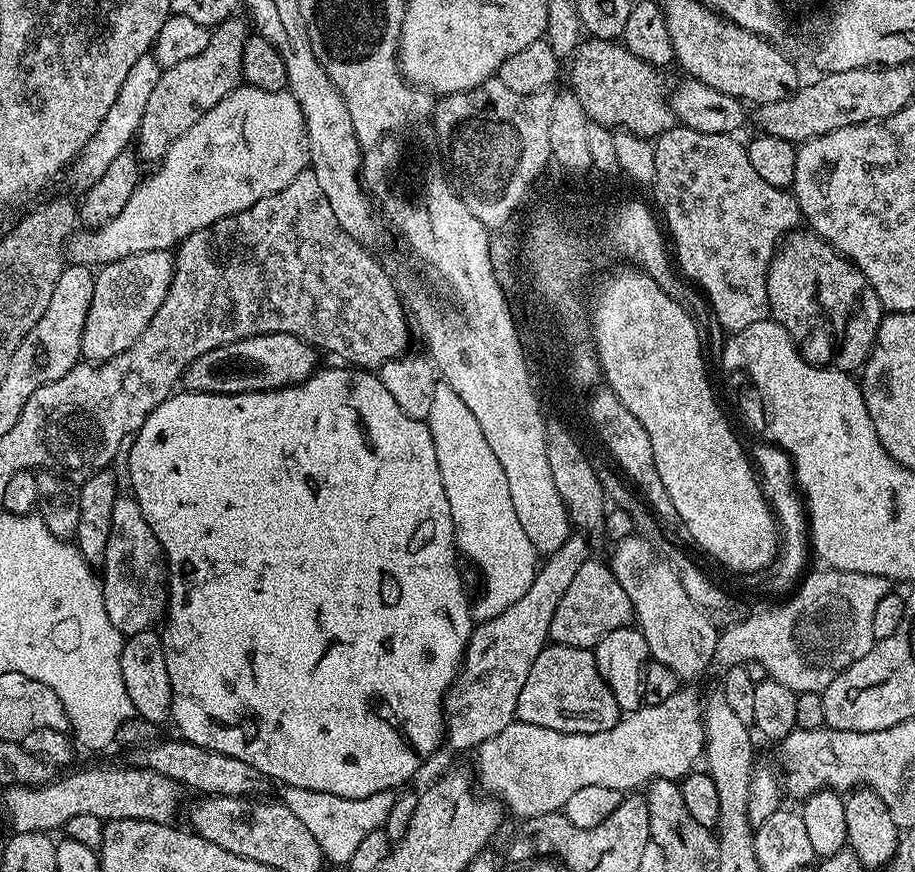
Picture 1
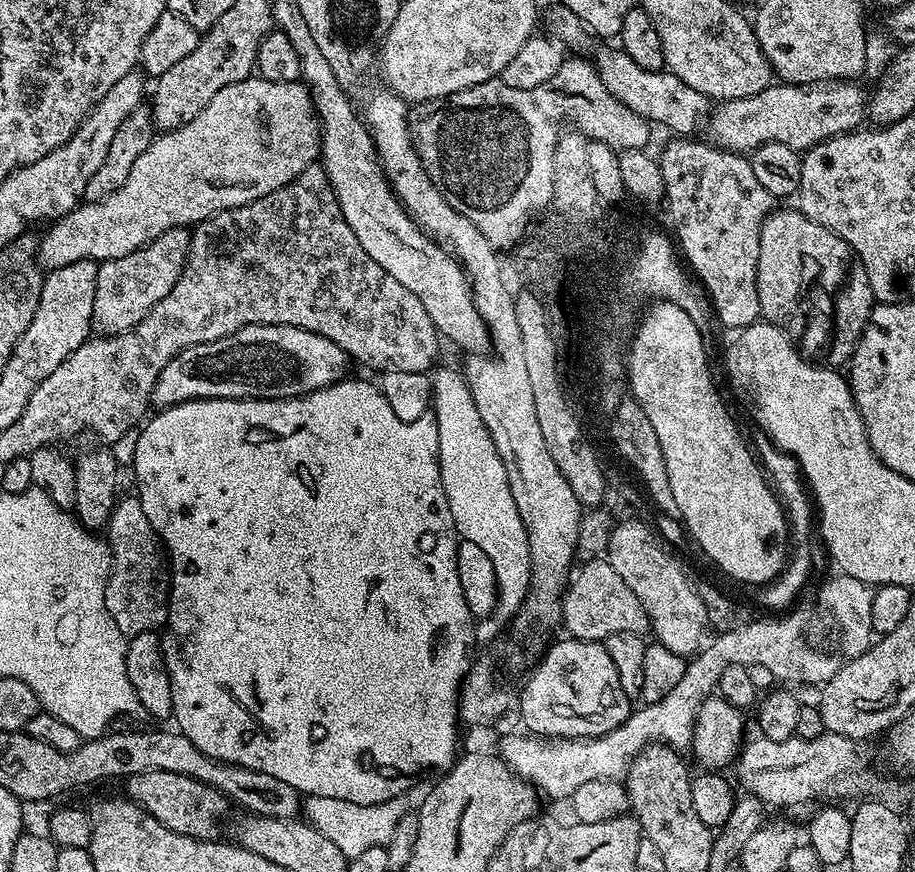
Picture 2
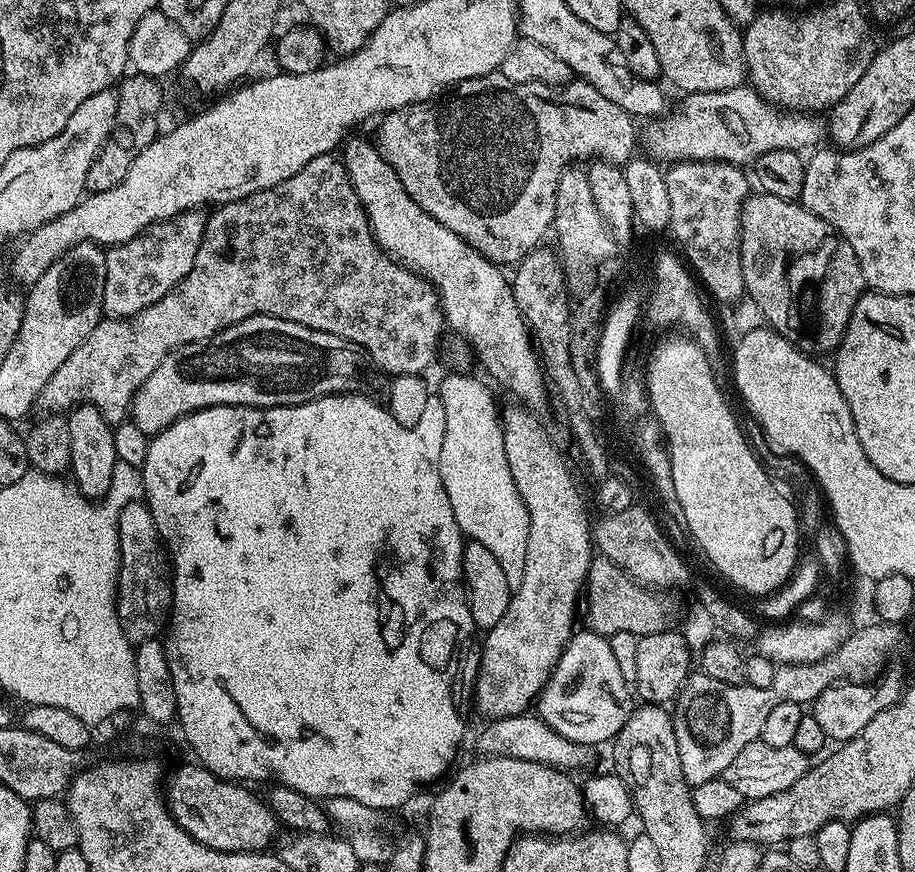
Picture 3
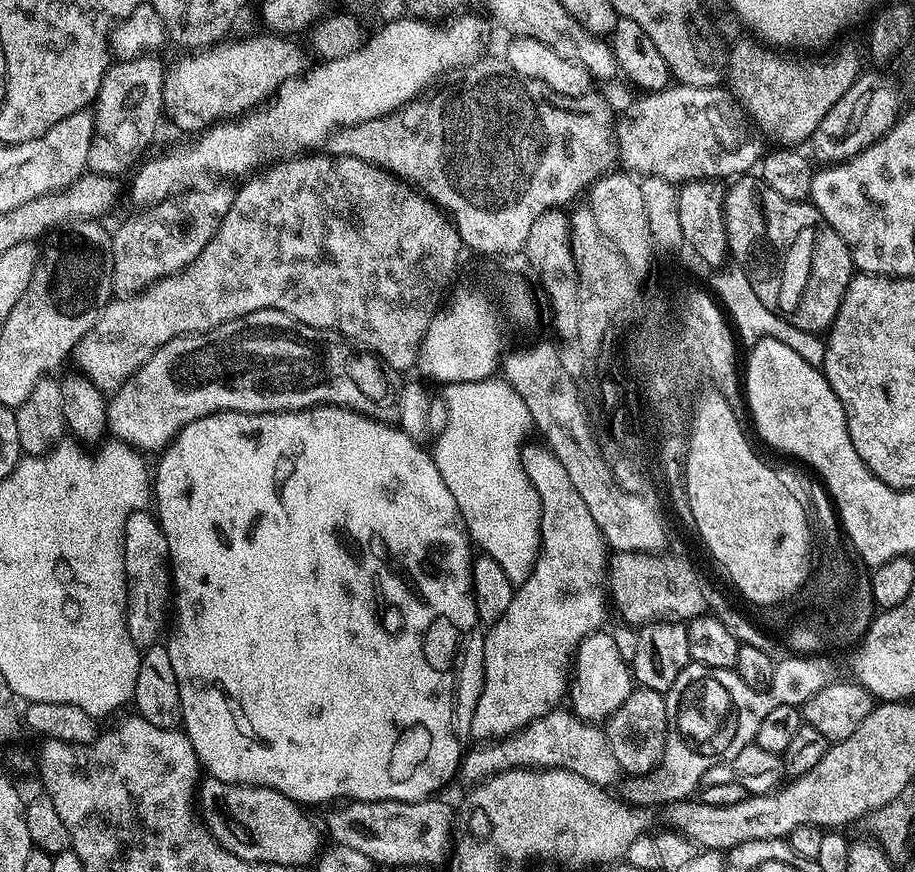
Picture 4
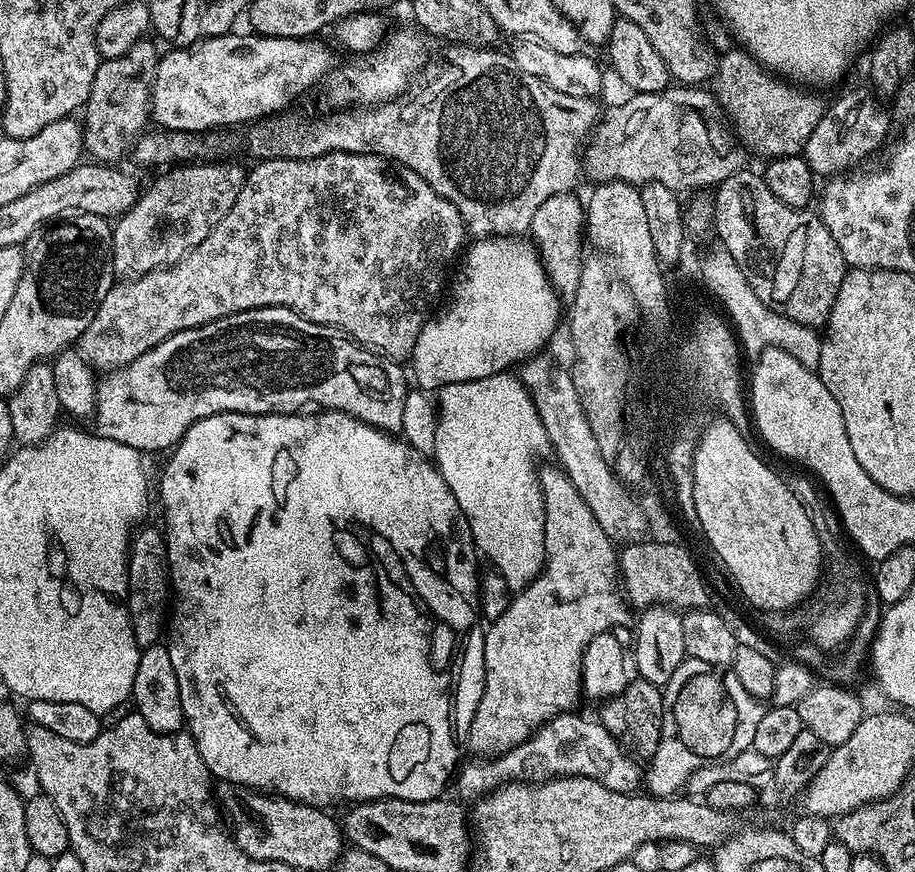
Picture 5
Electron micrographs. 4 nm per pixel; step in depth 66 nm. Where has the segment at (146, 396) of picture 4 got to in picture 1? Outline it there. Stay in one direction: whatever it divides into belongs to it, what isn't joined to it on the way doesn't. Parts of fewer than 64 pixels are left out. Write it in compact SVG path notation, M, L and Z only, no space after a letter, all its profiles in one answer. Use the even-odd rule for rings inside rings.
M281 332L251 336L206 350L206 354L194 358L182 375L182 384L190 392L269 392L302 383L317 371L316 356L317 349L297 336Z

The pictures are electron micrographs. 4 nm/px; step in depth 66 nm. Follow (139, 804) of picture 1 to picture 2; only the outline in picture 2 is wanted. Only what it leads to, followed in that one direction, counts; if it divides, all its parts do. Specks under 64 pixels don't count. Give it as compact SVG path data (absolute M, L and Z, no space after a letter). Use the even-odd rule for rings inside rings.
M154 770L127 777L126 784L127 799L134 801L154 818L158 818L162 826L195 840L213 839L220 828L220 819L227 814L228 808L230 809L228 797L194 778L186 778L186 774Z

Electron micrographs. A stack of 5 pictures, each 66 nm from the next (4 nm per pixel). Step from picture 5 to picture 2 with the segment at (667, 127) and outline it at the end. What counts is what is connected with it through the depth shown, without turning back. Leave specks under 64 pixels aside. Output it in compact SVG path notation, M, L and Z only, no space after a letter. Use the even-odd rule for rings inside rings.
M826 80L822 84L785 84L773 83L771 88L750 94L750 98L741 100L725 100L715 105L714 111L706 121L706 129L711 143L718 148L728 148L732 152L751 154L755 148L766 142L782 142L782 146L790 146L801 154L815 144L829 140L831 136L842 136L846 132L855 132L861 127L860 122L866 118L866 92L856 82Z

